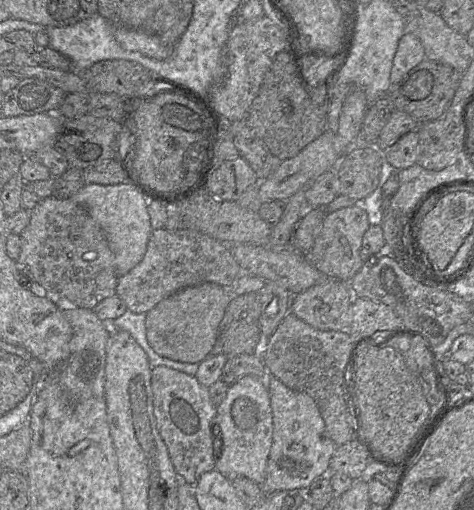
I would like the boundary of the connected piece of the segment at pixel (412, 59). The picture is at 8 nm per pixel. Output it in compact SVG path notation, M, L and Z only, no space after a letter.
M407 31L400 38L390 72L390 84L397 84L425 59L425 50L416 35Z

